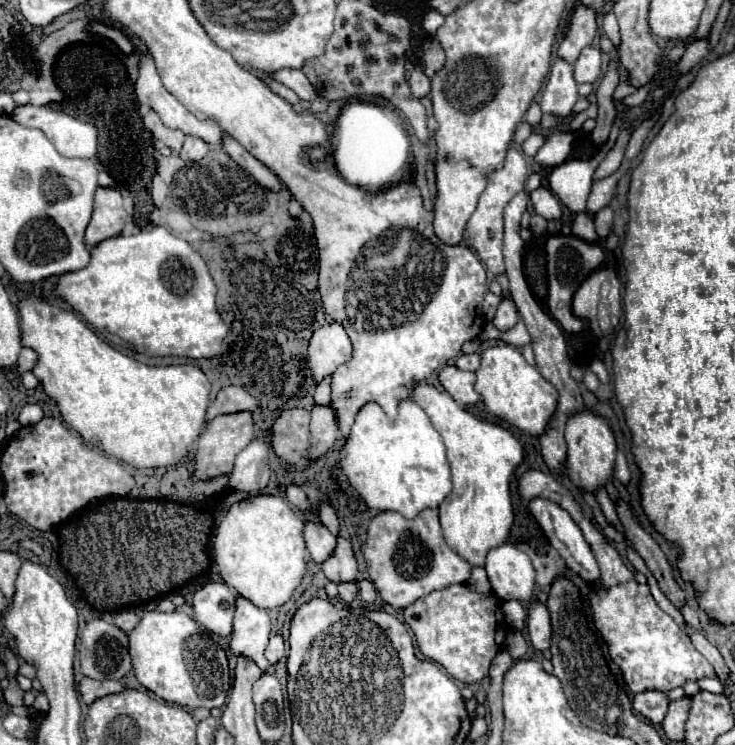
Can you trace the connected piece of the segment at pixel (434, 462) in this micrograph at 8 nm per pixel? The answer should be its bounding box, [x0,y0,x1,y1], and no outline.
[339,399,451,519]

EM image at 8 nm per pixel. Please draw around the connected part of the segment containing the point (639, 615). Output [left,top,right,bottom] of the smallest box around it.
[519,469,716,693]

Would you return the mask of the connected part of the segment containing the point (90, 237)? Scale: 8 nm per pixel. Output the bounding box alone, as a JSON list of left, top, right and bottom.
[85,187,125,247]

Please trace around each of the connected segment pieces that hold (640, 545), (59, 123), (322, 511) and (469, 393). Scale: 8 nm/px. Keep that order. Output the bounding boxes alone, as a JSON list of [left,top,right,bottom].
[[617,501,687,609],[11,105,97,159],[319,505,339,535],[439,365,481,405]]

